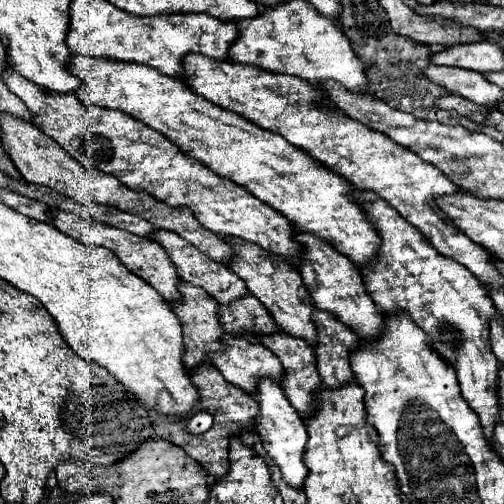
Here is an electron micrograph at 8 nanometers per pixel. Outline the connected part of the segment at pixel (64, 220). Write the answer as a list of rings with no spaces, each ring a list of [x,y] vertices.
[[[52,211],[52,225],[56,229],[60,229],[62,233],[66,233],[68,237],[74,237],[86,245],[100,245],[110,249],[112,253],[116,253],[116,257],[130,269],[134,271],[138,277],[142,277],[144,281],[148,281],[166,301],[176,303],[180,299],[180,277],[176,273],[176,267],[172,267],[172,259],[168,257],[168,253],[164,253],[164,247],[152,239],[144,239],[138,235],[132,235],[124,229],[116,229],[112,225],[104,225],[104,223],[96,223],[96,221],[86,221],[80,219],[78,215],[72,213],[64,213],[64,211]]]

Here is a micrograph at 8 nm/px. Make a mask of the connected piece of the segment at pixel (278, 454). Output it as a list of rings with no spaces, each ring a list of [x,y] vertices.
[[[262,379],[258,383],[258,403],[260,403],[260,415],[256,417],[256,429],[260,433],[264,449],[278,465],[282,473],[282,481],[292,489],[302,489],[304,479],[308,475],[308,467],[304,465],[308,433],[302,417],[296,413],[296,409],[292,409],[292,405],[288,405],[282,387],[270,379]]]

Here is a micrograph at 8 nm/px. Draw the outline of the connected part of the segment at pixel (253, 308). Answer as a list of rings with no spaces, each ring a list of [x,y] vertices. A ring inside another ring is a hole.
[[[246,295],[232,305],[220,307],[220,321],[224,323],[224,329],[234,335],[252,333],[256,337],[264,337],[278,333],[278,325],[272,315],[254,295]]]

